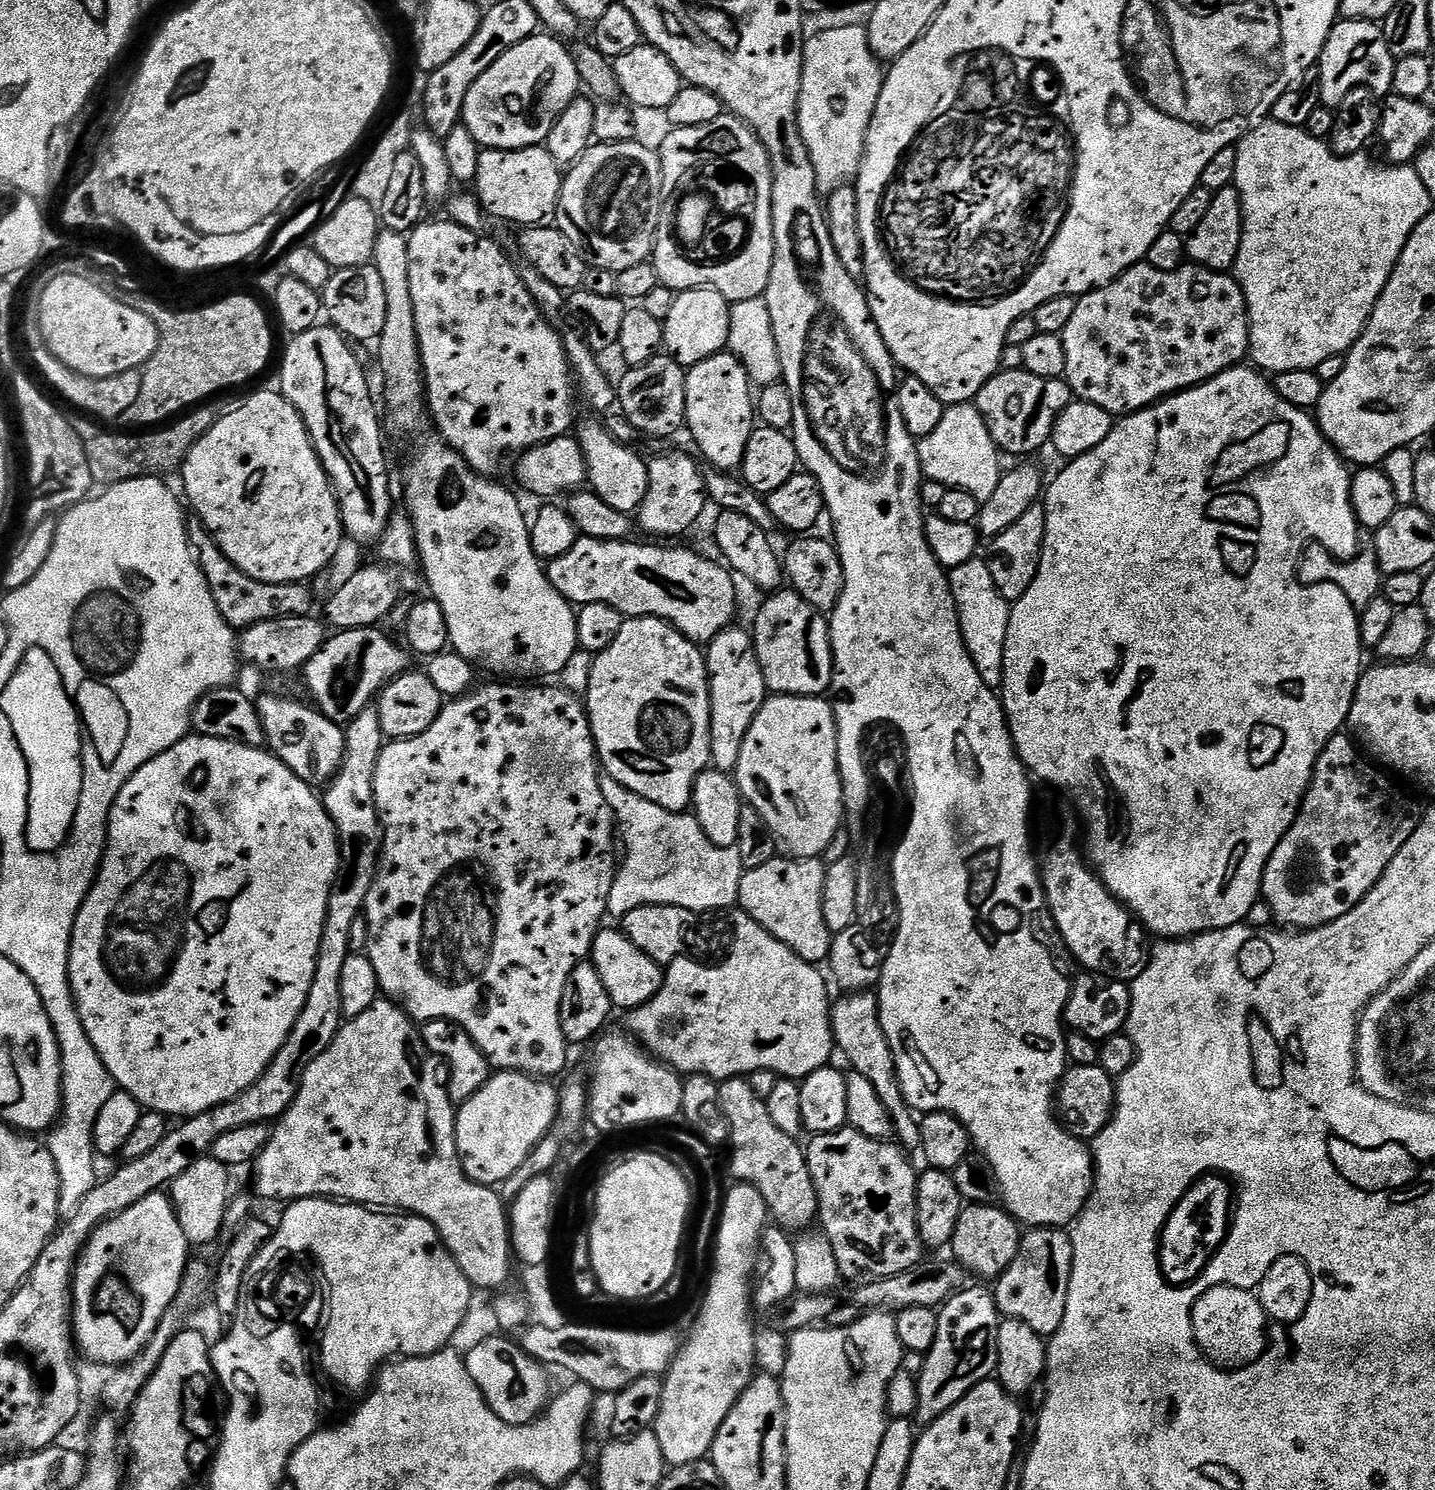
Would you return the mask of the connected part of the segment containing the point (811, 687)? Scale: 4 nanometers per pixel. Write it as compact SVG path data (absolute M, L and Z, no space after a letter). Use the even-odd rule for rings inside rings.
M776 590L769 596L772 597L761 606L754 627L758 662L762 666L769 693L823 697L832 687L832 640L828 636L829 621L825 613L814 610L814 606L810 606L797 592L791 590Z

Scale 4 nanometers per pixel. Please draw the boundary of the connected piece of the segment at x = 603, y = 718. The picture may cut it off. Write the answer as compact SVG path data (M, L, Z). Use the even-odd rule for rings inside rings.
M638 616L625 619L622 630L618 630L618 638L614 638L614 642L610 642L610 646L606 650L595 653L586 693L586 707L588 721L592 727L592 737L596 743L598 763L607 776L614 778L614 782L622 782L622 786L626 786L626 790L634 790L634 794L642 794L642 798L671 812L683 812L691 805L694 782L698 778L698 774L702 774L705 768L709 767L712 758L710 754L712 703L708 689L708 661L701 645L687 640L673 624L667 624L665 620L660 620L657 616Z

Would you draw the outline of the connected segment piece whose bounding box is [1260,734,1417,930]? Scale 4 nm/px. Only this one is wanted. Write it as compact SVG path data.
M1338 734L1326 742L1314 766L1308 793L1296 813L1296 821L1290 830L1286 830L1278 846L1274 846L1264 867L1260 890L1277 925L1288 930L1307 930L1342 918L1366 898L1369 890L1382 878L1386 866L1390 866L1398 850L1411 838L1417 821L1412 820L1403 794L1396 792L1395 786L1383 774L1375 763L1365 759L1351 735Z

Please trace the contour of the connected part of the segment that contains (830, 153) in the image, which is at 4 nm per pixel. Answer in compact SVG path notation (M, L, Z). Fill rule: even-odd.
M845 26L840 30L829 30L816 37L805 39L804 69L796 113L802 142L814 166L816 187L821 193L827 194L849 183L855 177L856 171L860 169L866 134L883 85L882 64L870 50L867 27Z

